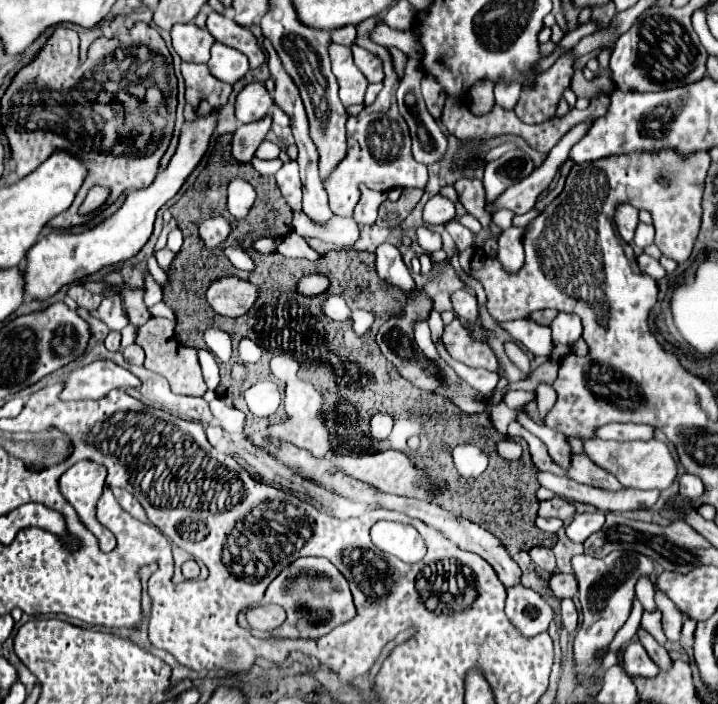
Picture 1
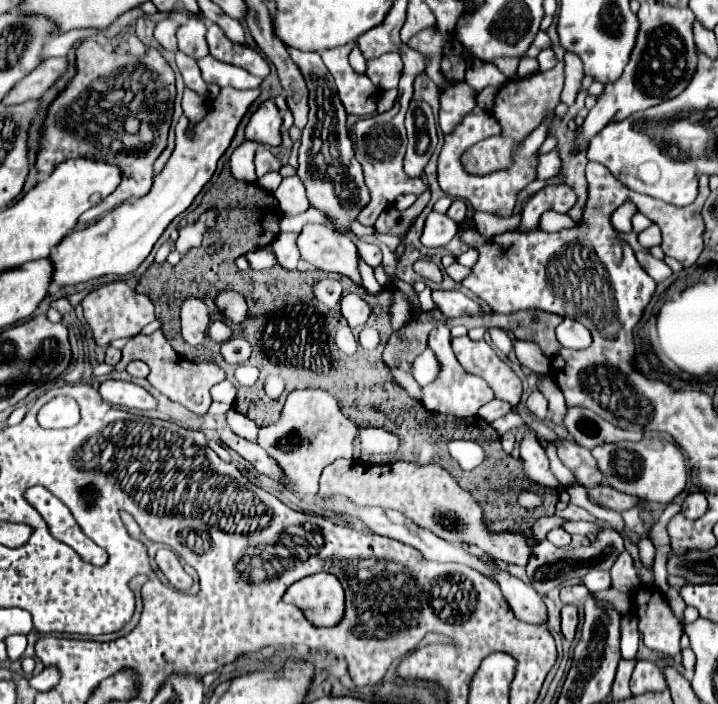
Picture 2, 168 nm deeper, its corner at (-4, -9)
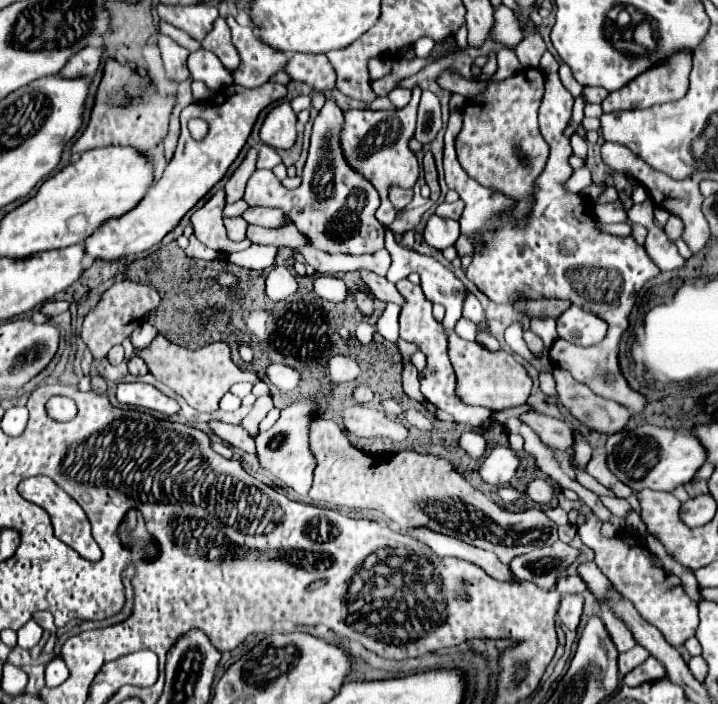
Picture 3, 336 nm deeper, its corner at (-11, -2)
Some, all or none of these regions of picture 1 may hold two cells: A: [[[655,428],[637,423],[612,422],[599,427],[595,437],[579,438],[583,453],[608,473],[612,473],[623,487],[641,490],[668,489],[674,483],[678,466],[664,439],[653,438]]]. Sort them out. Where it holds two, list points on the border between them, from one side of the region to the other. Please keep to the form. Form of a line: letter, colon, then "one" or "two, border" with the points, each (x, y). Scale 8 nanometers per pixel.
A: two, border (595, 437), (620, 441), (652, 438)

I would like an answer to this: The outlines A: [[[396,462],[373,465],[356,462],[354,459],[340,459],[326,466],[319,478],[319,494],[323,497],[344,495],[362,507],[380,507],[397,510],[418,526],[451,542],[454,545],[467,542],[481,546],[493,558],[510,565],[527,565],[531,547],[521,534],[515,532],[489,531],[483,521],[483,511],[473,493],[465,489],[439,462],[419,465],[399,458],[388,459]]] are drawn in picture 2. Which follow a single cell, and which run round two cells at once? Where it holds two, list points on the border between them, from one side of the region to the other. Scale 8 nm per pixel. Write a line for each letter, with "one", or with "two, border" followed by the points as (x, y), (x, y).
A: one

